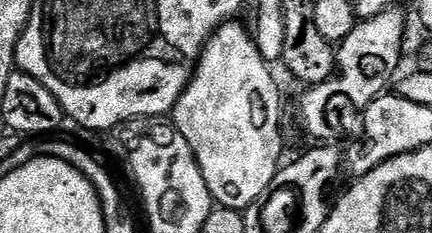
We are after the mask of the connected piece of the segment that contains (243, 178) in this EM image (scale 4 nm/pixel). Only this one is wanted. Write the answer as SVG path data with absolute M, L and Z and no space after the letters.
M236 19L225 21L208 38L200 52L200 60L196 62L192 79L170 117L182 135L186 135L186 143L190 143L198 159L198 167L202 167L202 179L206 179L206 187L210 187L213 202L226 209L243 211L260 198L266 187L270 187L276 177L276 170L281 168L284 137L276 133L275 127L271 125L272 113L280 109L280 89L272 74L273 66L262 59L255 36L249 30L247 33L238 22Z

